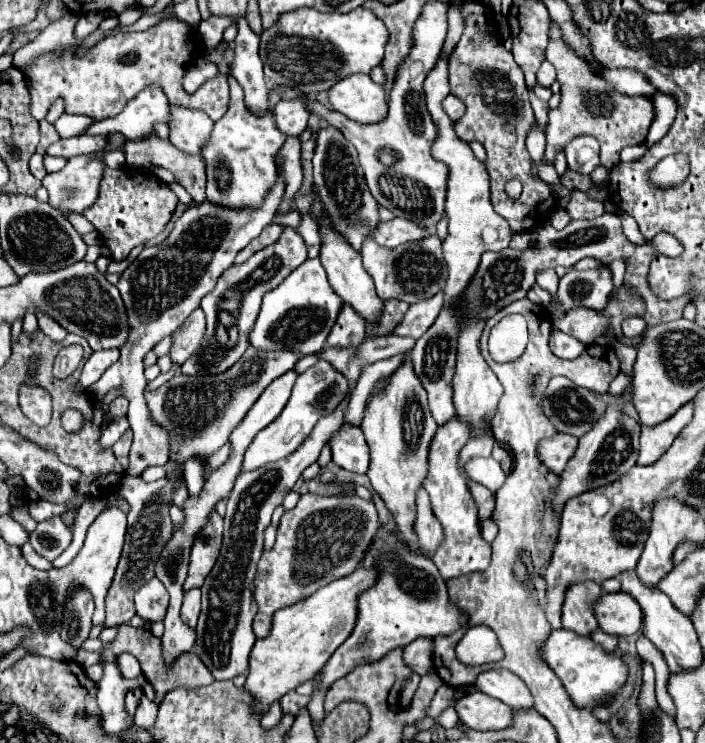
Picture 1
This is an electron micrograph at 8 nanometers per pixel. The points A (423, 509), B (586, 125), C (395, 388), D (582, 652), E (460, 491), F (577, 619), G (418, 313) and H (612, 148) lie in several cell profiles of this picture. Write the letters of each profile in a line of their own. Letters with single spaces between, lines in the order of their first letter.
A
B H
C
D
E
F
G

